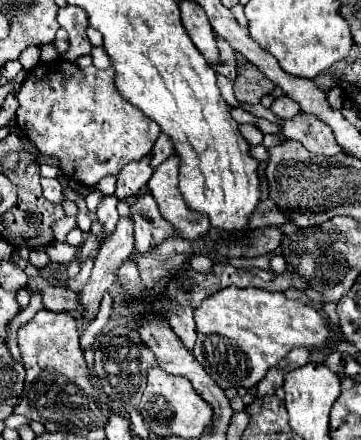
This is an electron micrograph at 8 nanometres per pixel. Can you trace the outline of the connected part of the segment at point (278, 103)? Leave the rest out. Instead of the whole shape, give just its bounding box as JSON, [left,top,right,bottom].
[270,95,300,119]

